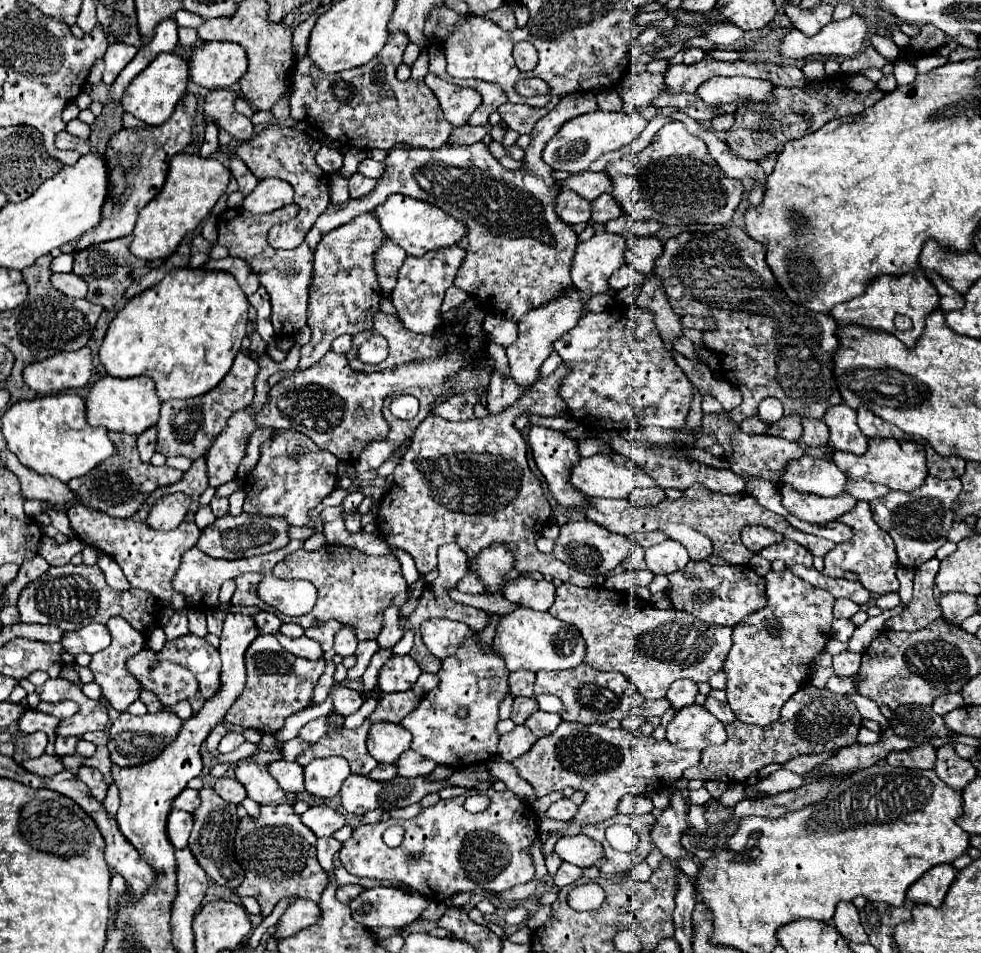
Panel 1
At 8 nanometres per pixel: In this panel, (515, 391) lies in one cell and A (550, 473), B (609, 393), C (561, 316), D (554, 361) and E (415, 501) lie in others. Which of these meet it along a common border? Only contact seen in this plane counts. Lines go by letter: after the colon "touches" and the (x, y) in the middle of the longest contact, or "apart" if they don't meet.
A: apart
B: apart
C: touches (517, 381)
D: apart
E: touches (509, 405)

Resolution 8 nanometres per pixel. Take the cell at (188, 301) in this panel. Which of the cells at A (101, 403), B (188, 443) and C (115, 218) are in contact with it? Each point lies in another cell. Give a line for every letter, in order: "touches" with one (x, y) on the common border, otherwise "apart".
A: touches (138, 375)
B: touches (209, 389)
C: apart

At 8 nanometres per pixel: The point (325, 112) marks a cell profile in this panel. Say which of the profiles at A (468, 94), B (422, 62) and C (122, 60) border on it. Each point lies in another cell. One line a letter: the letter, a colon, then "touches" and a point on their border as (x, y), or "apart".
A: touches (438, 103)
B: touches (416, 80)
C: apart

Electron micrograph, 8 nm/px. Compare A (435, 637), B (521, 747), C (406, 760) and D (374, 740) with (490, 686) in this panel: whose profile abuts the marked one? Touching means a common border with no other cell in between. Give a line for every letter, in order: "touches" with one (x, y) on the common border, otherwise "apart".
A: touches (458, 646)
B: touches (497, 745)
C: touches (424, 756)
D: touches (409, 732)

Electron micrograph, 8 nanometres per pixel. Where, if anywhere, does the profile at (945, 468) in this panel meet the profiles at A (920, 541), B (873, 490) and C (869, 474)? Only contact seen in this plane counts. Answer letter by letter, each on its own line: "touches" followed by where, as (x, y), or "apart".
A: touches (942, 478)
B: apart
C: touches (927, 464)

